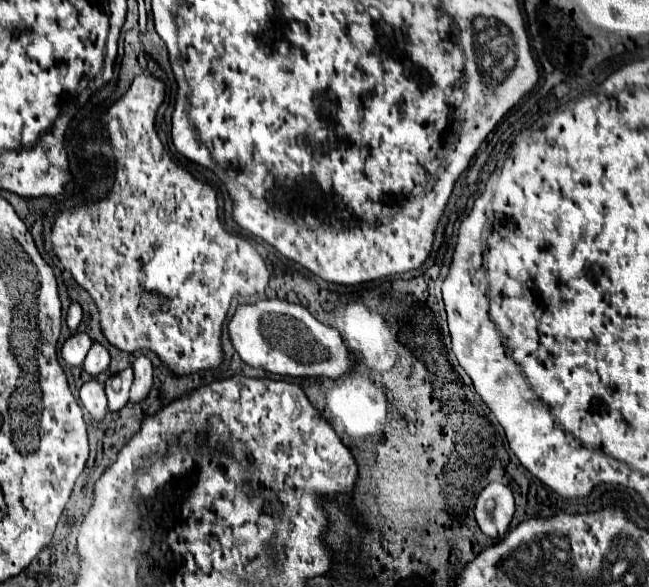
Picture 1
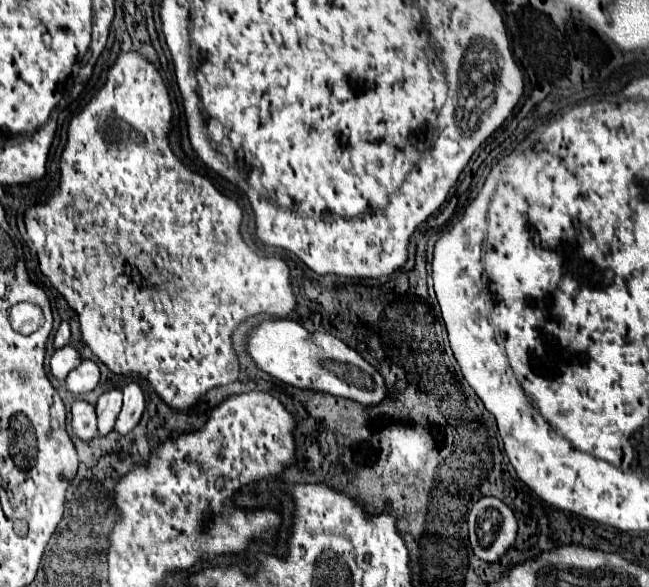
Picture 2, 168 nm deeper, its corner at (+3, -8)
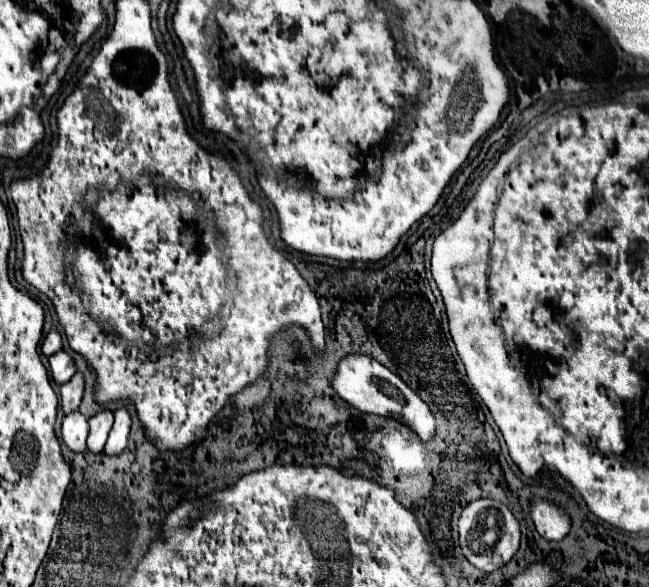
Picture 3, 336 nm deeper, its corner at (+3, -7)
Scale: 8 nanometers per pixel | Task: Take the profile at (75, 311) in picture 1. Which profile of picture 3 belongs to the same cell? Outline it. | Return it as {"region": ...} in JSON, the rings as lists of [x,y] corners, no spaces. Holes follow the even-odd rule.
{"region":[[[50,330],[48,336],[46,336],[44,342],[42,342],[42,352],[44,352],[44,356],[52,356],[52,354],[56,354],[56,352],[60,352],[60,350],[62,350],[62,338],[60,338],[60,334],[58,334],[56,330]]]}

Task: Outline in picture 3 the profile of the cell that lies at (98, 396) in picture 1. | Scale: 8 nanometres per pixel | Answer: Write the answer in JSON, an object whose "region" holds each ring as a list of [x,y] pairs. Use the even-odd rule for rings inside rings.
{"region":[[[80,412],[68,414],[68,416],[64,418],[64,422],[62,422],[62,440],[64,440],[64,444],[66,444],[72,452],[84,452],[84,450],[86,450],[86,444],[84,444],[86,436],[88,436],[88,420],[86,420]]]}

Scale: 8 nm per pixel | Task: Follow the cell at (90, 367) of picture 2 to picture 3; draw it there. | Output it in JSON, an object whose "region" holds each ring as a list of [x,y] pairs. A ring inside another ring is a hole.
{"region":[[[76,372],[72,376],[72,380],[68,380],[66,384],[60,386],[60,406],[62,406],[64,414],[78,410],[82,394],[84,394],[84,376],[80,372]]]}

